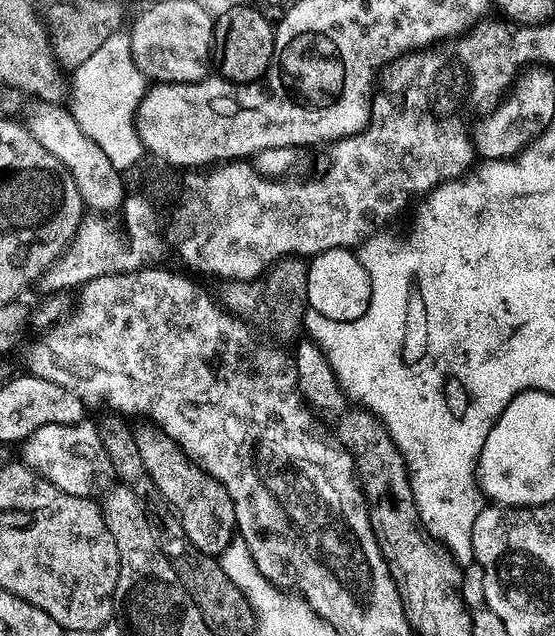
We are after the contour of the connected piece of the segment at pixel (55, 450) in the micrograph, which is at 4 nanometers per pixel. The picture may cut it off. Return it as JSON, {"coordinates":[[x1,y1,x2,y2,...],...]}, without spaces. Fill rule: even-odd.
{"coordinates":[[89,421,68,425,44,425,24,440,22,449,21,458,26,466,41,472,54,485,64,489,64,493,72,493,72,497,89,499,97,496,97,491,105,492,111,486,110,458,106,455,98,427]]}

